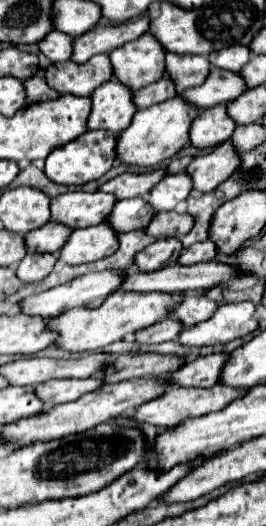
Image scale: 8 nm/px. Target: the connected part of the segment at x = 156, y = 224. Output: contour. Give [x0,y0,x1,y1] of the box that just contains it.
[146,211,194,239]

